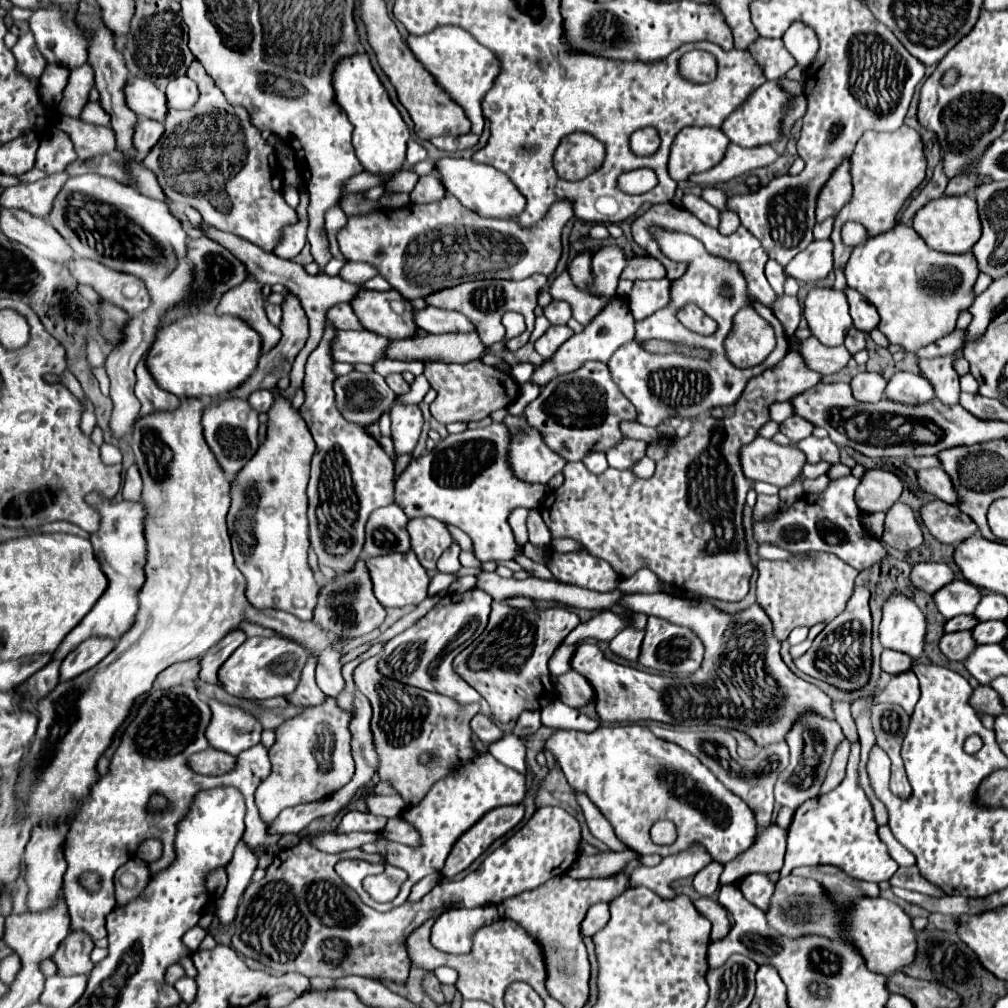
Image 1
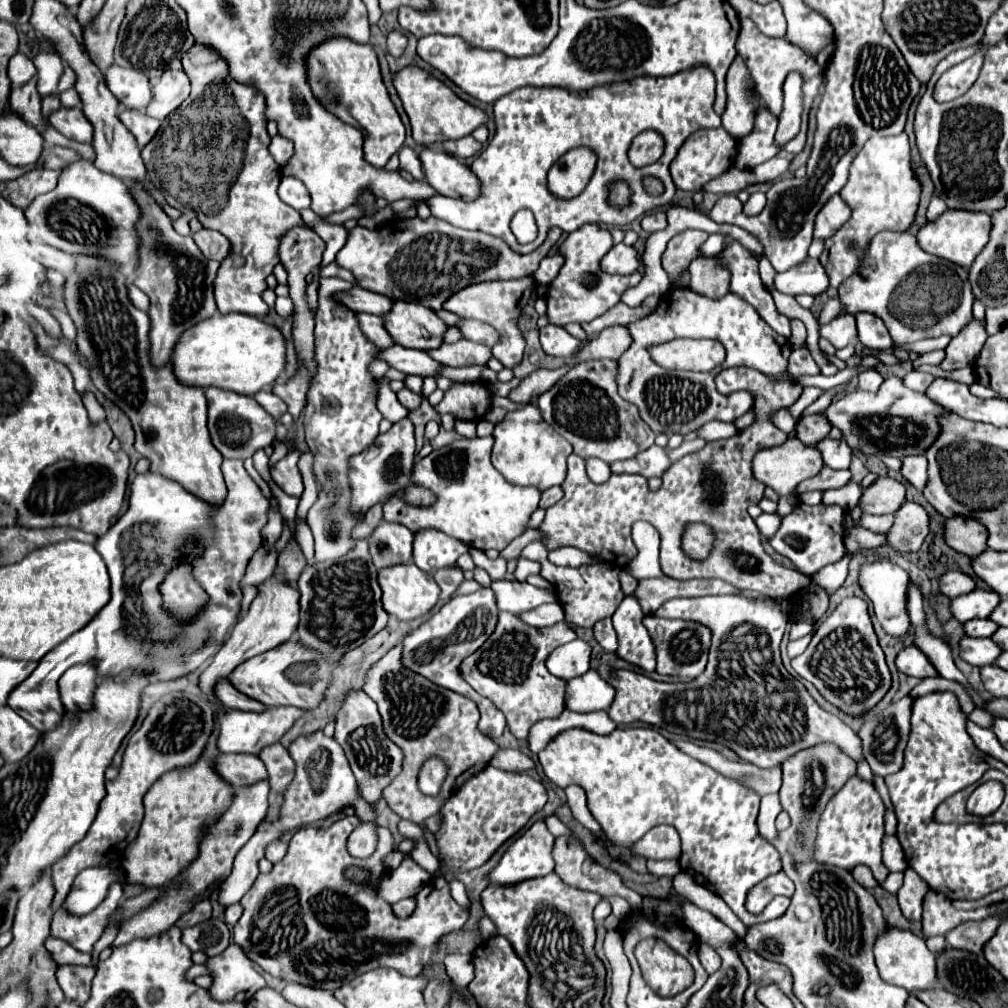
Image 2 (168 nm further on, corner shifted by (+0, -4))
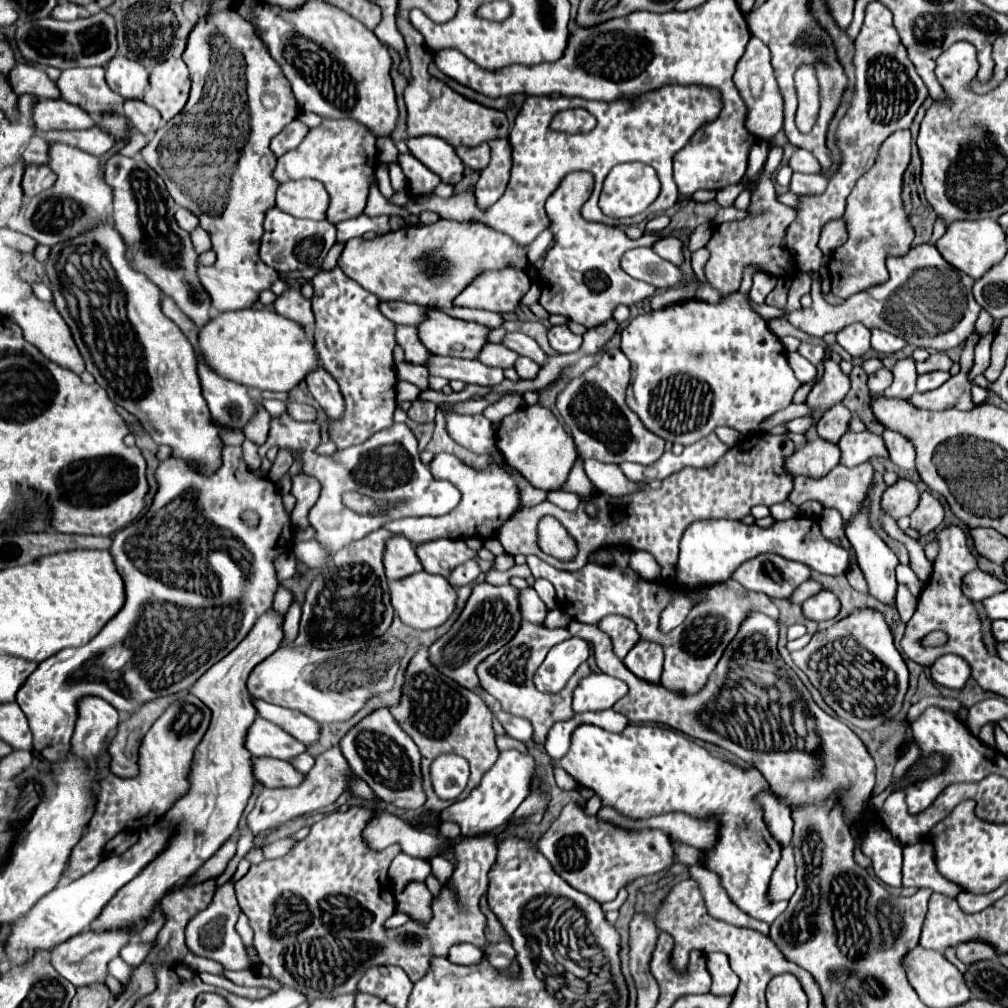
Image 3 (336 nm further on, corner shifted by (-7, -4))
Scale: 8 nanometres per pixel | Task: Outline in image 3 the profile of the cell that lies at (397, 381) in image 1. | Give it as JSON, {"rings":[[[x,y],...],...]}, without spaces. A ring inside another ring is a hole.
{"rings":[[[413,400],[411,402],[411,408],[407,412],[407,416],[415,422],[433,422],[435,418],[435,412],[437,412],[437,404],[435,402],[427,402],[427,400]]]}

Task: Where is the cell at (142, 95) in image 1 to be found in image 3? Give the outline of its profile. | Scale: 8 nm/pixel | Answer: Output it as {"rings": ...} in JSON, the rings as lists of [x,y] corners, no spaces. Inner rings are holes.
{"rings":[[[115,56],[107,64],[107,74],[105,74],[107,84],[111,86],[111,90],[115,90],[127,100],[143,96],[147,88],[147,78],[149,78],[147,70],[139,62],[129,60],[125,56]]]}

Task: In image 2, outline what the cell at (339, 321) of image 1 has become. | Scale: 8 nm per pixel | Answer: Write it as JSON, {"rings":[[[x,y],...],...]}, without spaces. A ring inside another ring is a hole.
{"rings":[[[358,314],[358,318],[360,318],[360,328],[364,328],[364,334],[368,334],[368,338],[372,338],[372,342],[376,342],[380,348],[394,346],[392,336],[384,328],[384,318],[382,316]]]}

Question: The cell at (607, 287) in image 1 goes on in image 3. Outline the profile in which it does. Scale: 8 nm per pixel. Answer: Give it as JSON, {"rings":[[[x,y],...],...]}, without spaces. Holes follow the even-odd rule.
{"rings":[[[651,248],[627,250],[621,258],[621,268],[629,276],[649,282],[657,288],[671,288],[683,282],[683,274],[679,272],[679,268],[657,256]]]}

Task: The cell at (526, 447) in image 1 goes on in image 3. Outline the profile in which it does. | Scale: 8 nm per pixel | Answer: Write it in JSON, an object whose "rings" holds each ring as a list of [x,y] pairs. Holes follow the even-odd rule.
{"rings":[[[539,404],[525,406],[501,422],[497,430],[497,448],[511,468],[521,472],[535,488],[545,492],[559,490],[569,480],[569,472],[577,460],[573,438],[565,432],[553,412]]]}

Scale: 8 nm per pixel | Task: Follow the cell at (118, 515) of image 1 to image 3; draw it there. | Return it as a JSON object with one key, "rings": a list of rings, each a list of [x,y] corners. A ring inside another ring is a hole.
{"rings":[[[219,430],[221,438],[225,444],[235,444],[235,446],[225,446],[223,448],[223,466],[213,474],[213,476],[201,476],[193,470],[193,466],[185,460],[177,460],[177,458],[167,458],[165,462],[159,464],[159,468],[155,470],[155,478],[157,478],[157,494],[153,498],[153,504],[149,506],[149,510],[137,520],[131,522],[131,526],[119,530],[113,536],[113,546],[111,546],[111,556],[115,560],[115,566],[125,582],[125,590],[127,590],[127,602],[123,604],[123,610],[119,610],[119,614],[115,614],[115,618],[111,618],[111,622],[107,622],[107,626],[103,626],[103,630],[99,630],[99,634],[95,634],[95,638],[91,638],[91,642],[87,646],[77,646],[75,650],[61,650],[59,654],[55,654],[55,658],[47,658],[47,662],[41,662],[39,668],[31,674],[31,678],[23,684],[23,688],[17,692],[17,704],[21,706],[21,710],[25,712],[31,732],[33,732],[33,748],[35,754],[39,754],[43,760],[49,762],[57,762],[61,760],[67,750],[69,750],[69,742],[73,736],[73,728],[75,728],[75,720],[77,720],[77,700],[85,694],[93,694],[93,696],[101,696],[107,702],[111,702],[119,712],[127,712],[133,714],[143,702],[149,702],[153,698],[159,696],[167,696],[167,694],[175,694],[181,690],[187,690],[193,686],[195,680],[199,680],[213,664],[217,664],[221,658],[225,658],[251,630],[251,626],[255,624],[255,620],[267,612],[271,608],[273,602],[273,594],[277,590],[277,580],[275,580],[275,570],[273,570],[273,558],[277,554],[289,552],[293,546],[293,530],[291,530],[291,520],[289,514],[283,508],[281,502],[281,494],[277,490],[277,486],[271,480],[259,478],[255,476],[249,466],[243,460],[243,450],[241,450],[241,442],[245,440],[241,430]],[[243,510],[255,510],[259,514],[259,526],[257,528],[249,528],[241,522],[241,512]]]}

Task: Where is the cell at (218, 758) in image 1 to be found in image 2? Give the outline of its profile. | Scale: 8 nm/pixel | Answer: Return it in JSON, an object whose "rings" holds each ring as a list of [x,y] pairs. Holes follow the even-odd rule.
{"rings":[[[220,754],[220,758],[216,758],[216,770],[228,778],[234,788],[252,786],[268,778],[264,762],[250,754]]]}

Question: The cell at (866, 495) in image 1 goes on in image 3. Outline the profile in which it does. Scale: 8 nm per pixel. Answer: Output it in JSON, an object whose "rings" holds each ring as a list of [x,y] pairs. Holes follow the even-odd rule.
{"rings":[[[901,478],[893,486],[889,486],[881,496],[883,512],[895,520],[901,516],[909,516],[917,508],[917,502],[919,502],[917,486]]]}

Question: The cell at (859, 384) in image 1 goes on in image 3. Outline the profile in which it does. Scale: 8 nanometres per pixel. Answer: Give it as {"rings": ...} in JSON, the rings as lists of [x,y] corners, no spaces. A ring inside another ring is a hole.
{"rings":[[[881,368],[881,370],[877,370],[875,374],[869,376],[869,390],[871,390],[871,394],[879,394],[879,392],[883,392],[887,386],[891,386],[891,382],[893,382],[891,370]]]}

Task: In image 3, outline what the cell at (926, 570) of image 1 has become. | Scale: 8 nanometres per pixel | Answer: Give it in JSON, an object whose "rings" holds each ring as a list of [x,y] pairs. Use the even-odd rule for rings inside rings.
{"rings":[[[973,570],[963,578],[963,594],[971,598],[971,602],[981,602],[987,596],[993,596],[997,592],[1003,592],[1007,586],[999,582],[995,576],[983,572],[983,570]]]}

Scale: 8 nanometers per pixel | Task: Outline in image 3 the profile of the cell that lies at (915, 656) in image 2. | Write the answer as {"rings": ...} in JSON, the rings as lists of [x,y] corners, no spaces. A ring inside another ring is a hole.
{"rings":[[[945,654],[939,660],[935,660],[929,666],[929,670],[931,670],[931,678],[937,684],[941,684],[945,688],[955,688],[955,690],[963,688],[971,676],[969,664],[963,658],[953,656],[953,654]]]}

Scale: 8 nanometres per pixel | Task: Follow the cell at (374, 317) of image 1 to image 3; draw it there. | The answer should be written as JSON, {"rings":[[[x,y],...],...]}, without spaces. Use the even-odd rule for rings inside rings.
{"rings":[[[427,310],[425,320],[417,324],[419,340],[431,354],[475,358],[487,342],[489,328],[447,316],[441,310]]]}

